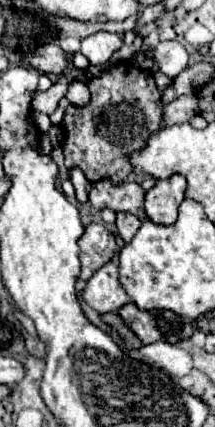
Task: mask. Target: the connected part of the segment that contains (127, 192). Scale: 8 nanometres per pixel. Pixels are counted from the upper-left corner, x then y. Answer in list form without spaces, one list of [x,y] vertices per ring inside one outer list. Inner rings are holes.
[[[99,180],[93,184],[93,190],[89,194],[89,204],[95,210],[111,208],[113,212],[131,212],[139,220],[145,220],[145,208],[143,208],[145,192],[137,182],[127,182],[121,186],[113,186],[107,180]]]

